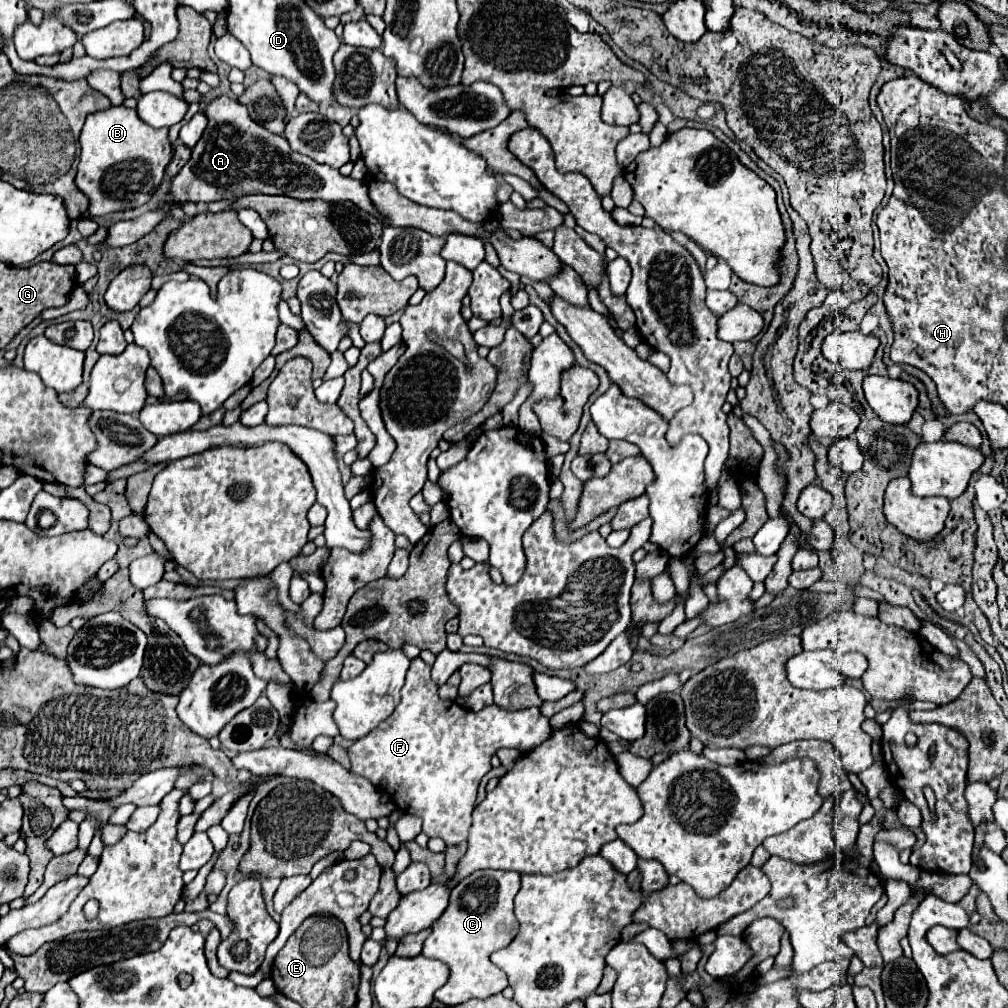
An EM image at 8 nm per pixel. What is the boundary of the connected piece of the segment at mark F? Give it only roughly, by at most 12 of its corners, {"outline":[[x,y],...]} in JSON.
{"outline":[[412,660],[348,750],[422,832],[468,838],[490,758],[550,736],[538,708],[466,710]]}

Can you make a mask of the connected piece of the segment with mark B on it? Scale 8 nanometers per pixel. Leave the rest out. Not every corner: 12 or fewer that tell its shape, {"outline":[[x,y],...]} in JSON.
{"outline":[[134,108],[86,118],[76,186],[90,216],[150,200],[168,130]]}

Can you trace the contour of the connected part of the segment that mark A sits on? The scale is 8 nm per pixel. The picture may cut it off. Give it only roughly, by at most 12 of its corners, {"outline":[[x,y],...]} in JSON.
{"outline":[[228,96],[208,118],[166,206],[108,230],[128,246],[170,206],[288,194],[382,218],[368,184],[294,152]]}

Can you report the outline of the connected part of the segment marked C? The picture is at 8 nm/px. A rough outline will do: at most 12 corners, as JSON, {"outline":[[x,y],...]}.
{"outline":[[520,874],[460,880],[422,954],[450,966],[446,1006],[490,998],[508,978],[488,958],[518,932]]}

